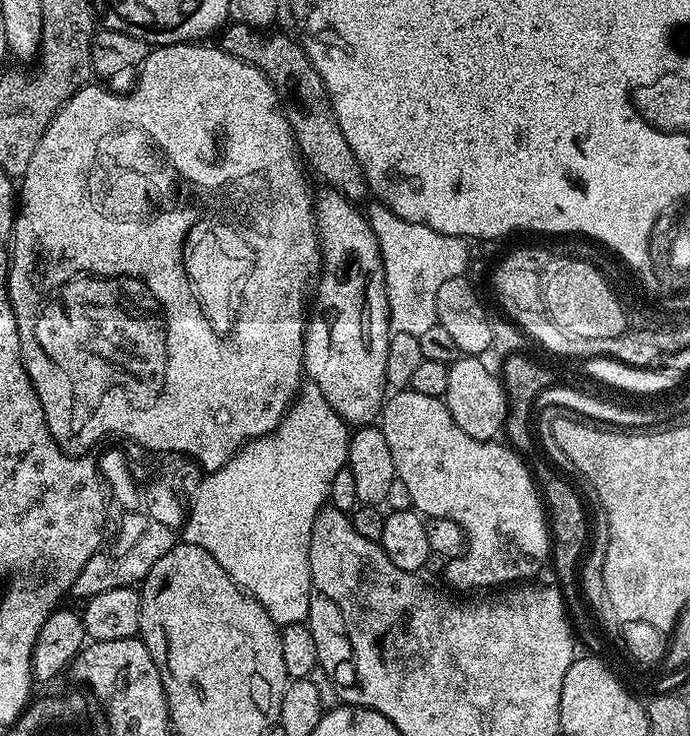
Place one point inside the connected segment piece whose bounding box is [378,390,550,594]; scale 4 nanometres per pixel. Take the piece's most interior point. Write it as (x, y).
(483, 485)

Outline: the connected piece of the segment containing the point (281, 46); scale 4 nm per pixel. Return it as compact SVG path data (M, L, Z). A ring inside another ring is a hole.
M232 22L219 33L218 47L226 54L237 56L262 69L268 75L268 80L276 87L284 116L290 122L292 135L296 138L299 155L306 161L307 167L312 167L328 183L325 185L329 189L341 192L348 200L360 202L363 196L369 195L364 167L358 162L358 158L354 158L354 152L350 150L342 134L342 126L338 126L334 106L322 82L322 74L318 74L314 62L310 62L299 39L291 40L286 33L276 31L252 28L243 22Z

